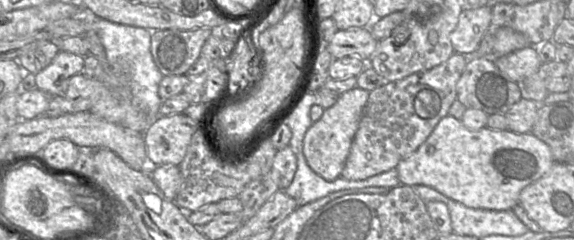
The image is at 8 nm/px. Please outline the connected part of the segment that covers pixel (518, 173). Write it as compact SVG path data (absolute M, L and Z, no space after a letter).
M447 115L414 152L396 166L404 185L426 185L470 208L512 209L521 190L546 174L555 163L549 146L531 133L467 129Z

